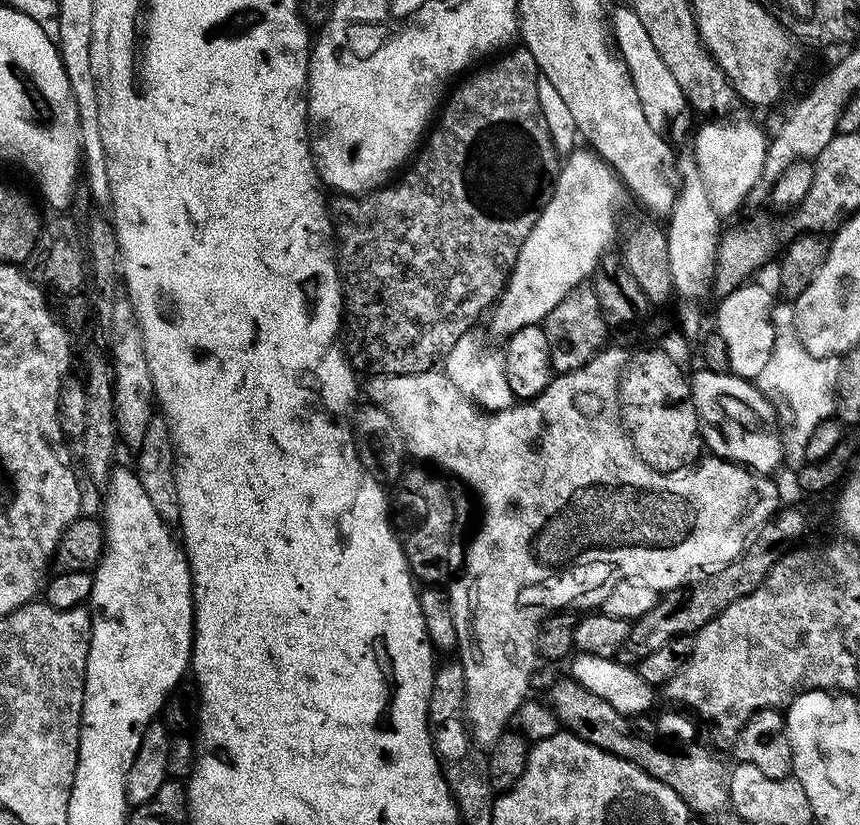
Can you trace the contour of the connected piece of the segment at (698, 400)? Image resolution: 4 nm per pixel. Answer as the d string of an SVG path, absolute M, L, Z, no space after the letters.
M699 371L690 380L692 405L696 407L701 425L707 429L707 447L709 444L721 460L743 464L758 474L772 474L786 460L780 420L776 417L777 405L753 381L733 376L731 371Z

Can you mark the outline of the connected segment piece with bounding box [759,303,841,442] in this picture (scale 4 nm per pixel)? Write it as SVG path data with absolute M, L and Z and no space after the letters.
M777 303L773 307L772 325L774 350L770 354L770 362L766 362L766 370L762 370L759 383L781 405L784 403L788 407L788 412L792 415L793 434L800 442L807 442L810 434L814 434L814 428L837 411L841 361L835 356L818 358L810 354L806 346L802 346L802 338L798 338L796 329L796 309L791 303Z

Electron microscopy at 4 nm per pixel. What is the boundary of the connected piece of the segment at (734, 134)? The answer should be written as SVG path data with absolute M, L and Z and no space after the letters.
M712 118L696 132L696 160L698 173L705 186L706 197L720 218L732 216L748 200L752 187L761 183L769 137L752 120Z

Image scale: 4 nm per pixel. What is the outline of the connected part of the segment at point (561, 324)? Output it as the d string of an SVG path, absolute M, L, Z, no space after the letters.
M581 286L570 290L554 310L542 321L546 342L550 342L550 362L553 373L573 372L593 360L605 347L610 325L598 302L595 287Z

